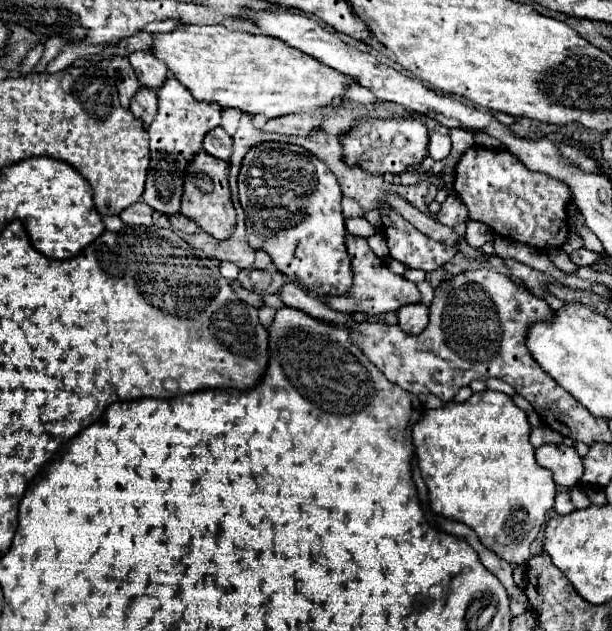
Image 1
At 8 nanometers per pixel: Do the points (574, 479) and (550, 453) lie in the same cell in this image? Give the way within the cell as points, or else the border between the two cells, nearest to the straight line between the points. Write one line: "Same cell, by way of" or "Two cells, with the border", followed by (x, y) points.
Same cell, by way of (566, 479)

